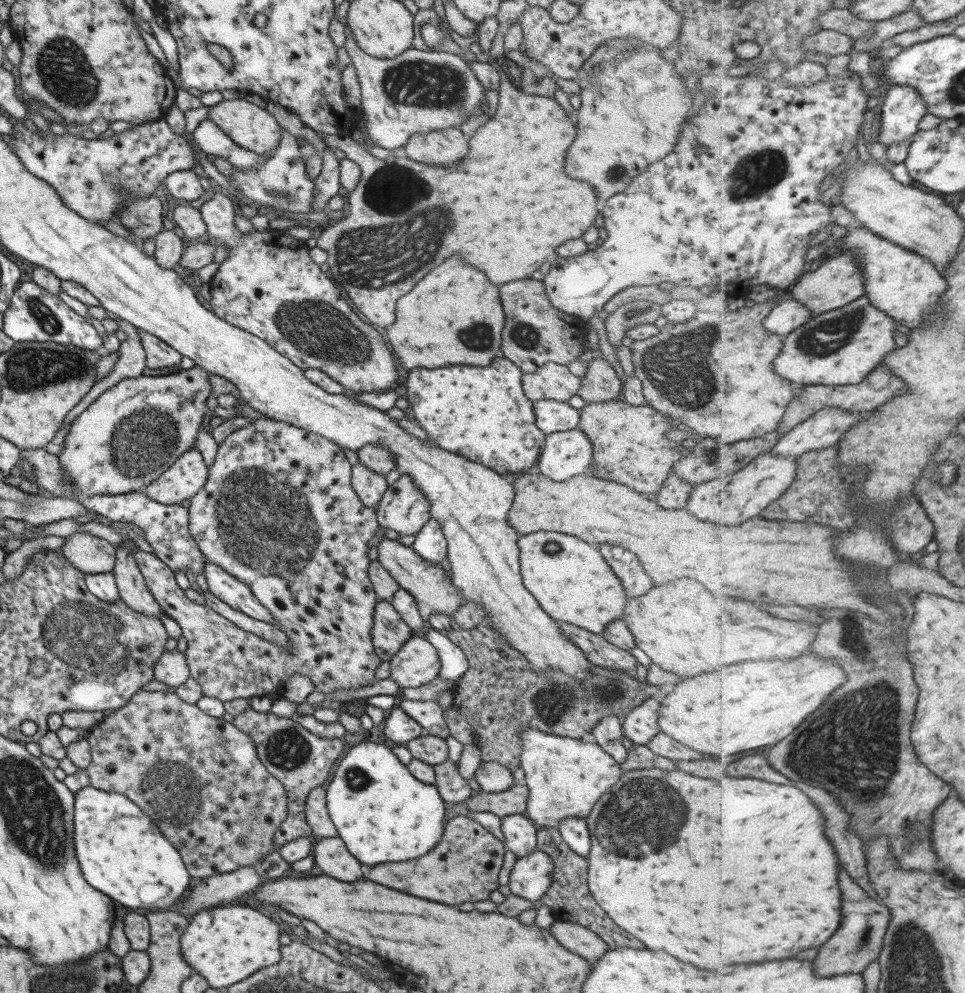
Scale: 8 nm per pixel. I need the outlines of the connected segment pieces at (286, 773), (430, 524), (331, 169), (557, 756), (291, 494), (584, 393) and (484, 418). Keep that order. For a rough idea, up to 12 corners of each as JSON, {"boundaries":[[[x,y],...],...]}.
{"boundaries":[[[250,706],[232,724],[283,784],[278,848],[314,839],[304,817],[345,746]],[[435,520],[415,533],[411,550],[429,564],[440,564],[447,542]],[[329,147],[320,154],[311,212],[321,212],[341,188],[339,161]],[[519,728],[537,828],[583,818],[617,782],[595,743]],[[251,419],[190,498],[202,556],[293,655],[145,587],[227,702],[375,682],[367,541],[340,446]],[[601,357],[585,362],[577,396],[585,403],[621,397],[623,380]],[[415,368],[415,423],[439,448],[506,477],[537,464],[522,374]]]}

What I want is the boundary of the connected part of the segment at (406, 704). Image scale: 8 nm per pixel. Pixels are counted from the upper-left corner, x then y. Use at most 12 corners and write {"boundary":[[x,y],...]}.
{"boundary":[[398,698],[396,706],[422,727],[424,734],[450,735],[435,700]]}

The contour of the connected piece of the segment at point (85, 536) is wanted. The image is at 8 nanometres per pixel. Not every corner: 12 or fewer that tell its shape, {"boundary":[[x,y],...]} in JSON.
{"boundary":[[89,533],[57,549],[85,574],[109,573],[115,547]]}

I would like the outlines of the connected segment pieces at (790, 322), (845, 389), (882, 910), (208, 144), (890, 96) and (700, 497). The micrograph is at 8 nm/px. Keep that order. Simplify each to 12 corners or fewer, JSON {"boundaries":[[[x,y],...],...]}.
{"boundaries":[[[794,298],[781,300],[765,318],[775,334],[788,336],[813,318]],[[885,364],[863,383],[806,385],[790,403],[783,435],[824,411],[874,412],[909,384]],[[841,864],[845,920],[815,960],[821,976],[879,962],[892,918]],[[203,120],[191,136],[210,159],[233,169],[255,169],[272,153],[257,155],[234,144],[215,124]],[[893,86],[880,101],[878,142],[913,139],[929,114],[913,86]],[[765,452],[692,485],[685,510],[739,526],[796,482],[797,457]]]}

